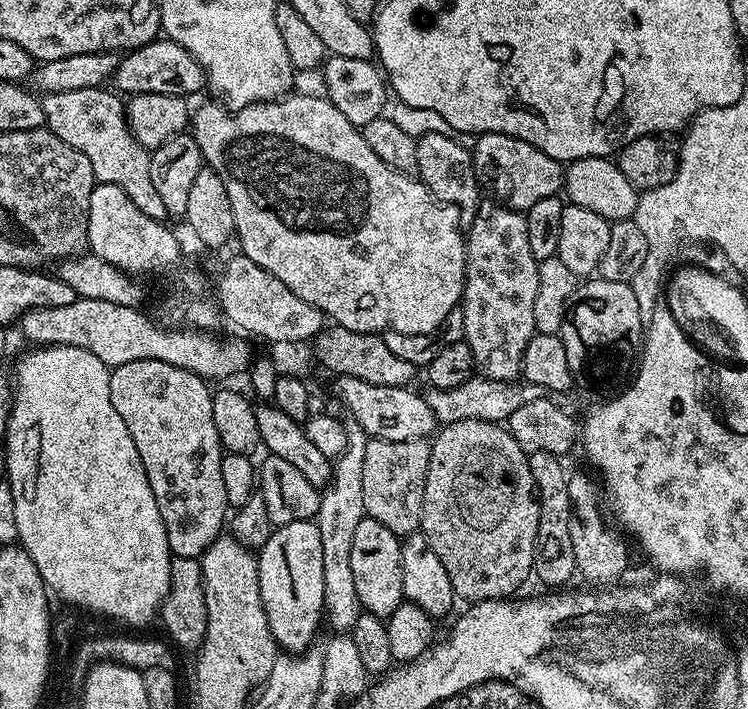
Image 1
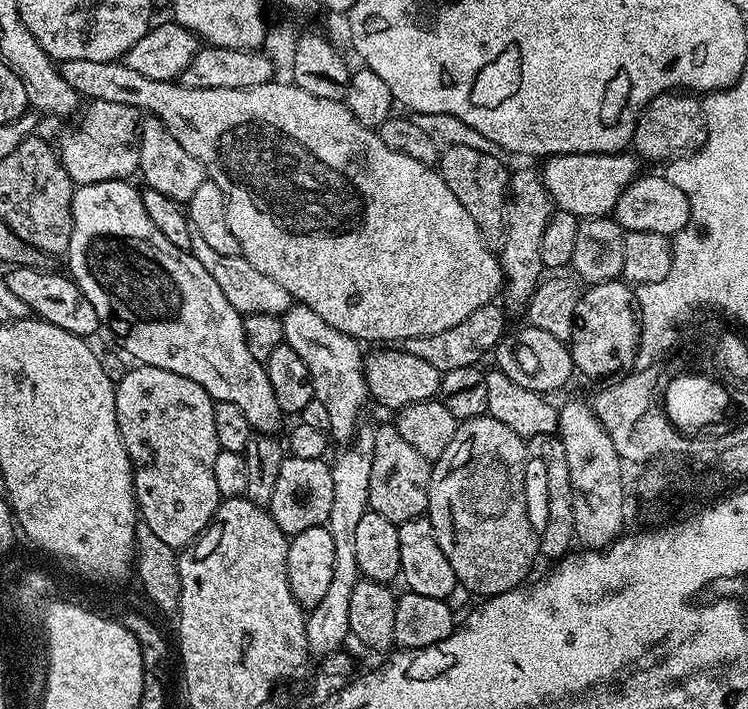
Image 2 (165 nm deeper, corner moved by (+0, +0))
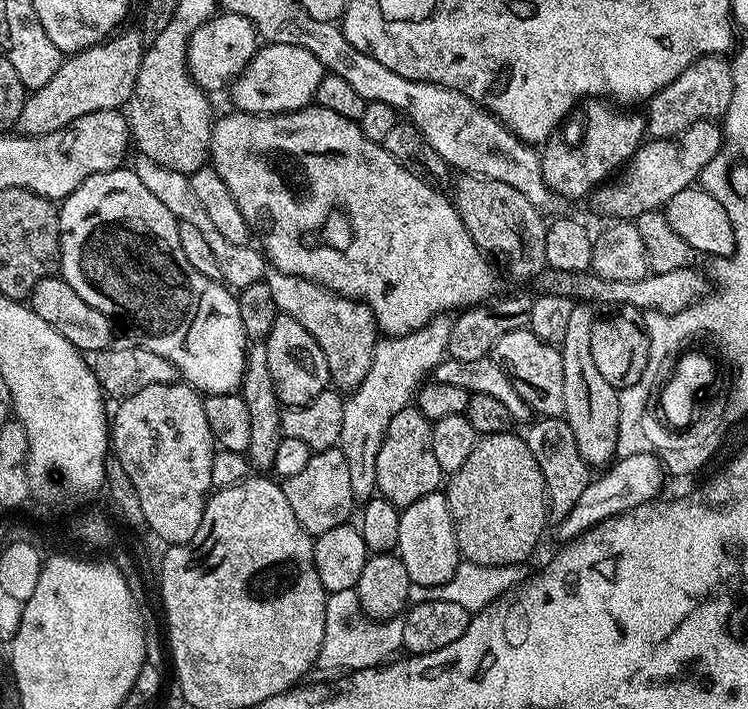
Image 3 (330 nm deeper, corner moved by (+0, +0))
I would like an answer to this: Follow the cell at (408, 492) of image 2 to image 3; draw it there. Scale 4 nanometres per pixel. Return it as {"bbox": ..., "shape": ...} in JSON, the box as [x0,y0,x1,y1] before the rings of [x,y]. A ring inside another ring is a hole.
{"bbox":[376,406,442,508],"shape":[[[409,406],[394,414],[394,418],[390,418],[390,426],[386,426],[386,438],[382,442],[382,450],[378,450],[376,491],[395,508],[408,508],[418,502],[418,498],[426,498],[426,494],[441,487],[442,473],[438,457],[434,454],[432,425],[433,421],[427,420],[419,408]]]}

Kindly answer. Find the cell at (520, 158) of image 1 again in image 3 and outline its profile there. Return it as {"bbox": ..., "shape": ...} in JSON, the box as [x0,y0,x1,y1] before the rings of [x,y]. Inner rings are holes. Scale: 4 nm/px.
{"bbox":[594,120,725,222],"shape":[[[716,120],[694,122],[690,130],[671,140],[649,139],[628,161],[622,172],[624,177],[617,184],[597,187],[594,193],[597,210],[604,216],[612,216],[608,218],[613,221],[632,222],[644,212],[663,209],[678,190],[686,190],[699,181],[702,170],[715,156],[721,155],[725,144],[721,125]]]}

